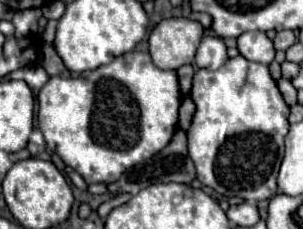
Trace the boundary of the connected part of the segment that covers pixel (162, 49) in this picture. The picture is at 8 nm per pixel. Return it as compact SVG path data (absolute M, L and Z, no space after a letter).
M167 18L159 22L149 36L149 54L155 66L177 70L179 66L193 64L203 32L201 22L189 18Z

